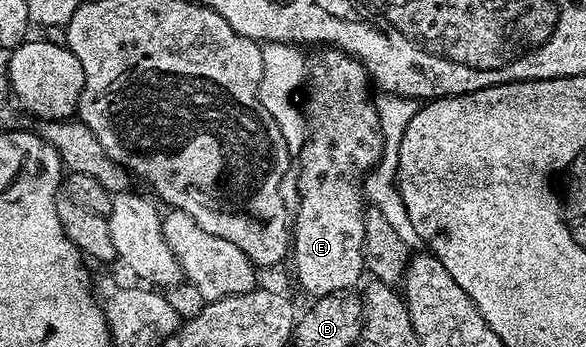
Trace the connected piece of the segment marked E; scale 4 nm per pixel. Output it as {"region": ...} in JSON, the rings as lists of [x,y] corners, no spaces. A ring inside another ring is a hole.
{"region":[[[319,48],[315,55],[308,57],[307,75],[305,77],[305,91],[307,90],[307,106],[305,102],[305,114],[307,117],[309,133],[306,137],[306,142],[303,145],[303,151],[297,156],[299,161],[299,182],[297,181],[297,189],[299,196],[299,207],[293,213],[293,241],[289,251],[290,257],[295,257],[295,276],[299,280],[300,286],[304,292],[311,294],[312,299],[329,298],[332,296],[342,295],[344,292],[351,292],[360,285],[359,277],[364,277],[365,271],[363,268],[363,241],[365,240],[365,195],[363,193],[363,180],[380,165],[383,158],[383,129],[379,123],[381,113],[380,107],[375,106],[375,98],[371,95],[373,91],[373,82],[369,77],[362,61],[354,58],[351,54],[346,54],[345,51],[338,48]]]}

